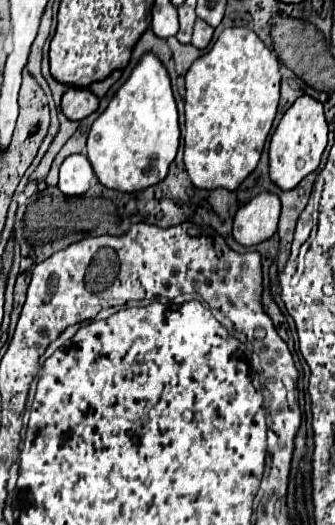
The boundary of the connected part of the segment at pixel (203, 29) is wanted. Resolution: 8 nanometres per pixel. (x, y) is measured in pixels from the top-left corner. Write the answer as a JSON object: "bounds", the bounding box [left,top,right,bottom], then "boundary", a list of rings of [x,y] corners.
{"bounds":[192,20,214,50],"boundary":[[[196,20],[196,24],[194,24],[194,36],[192,36],[192,46],[198,48],[198,50],[204,50],[210,44],[212,34],[214,34],[212,26],[208,26],[204,20]]]}

